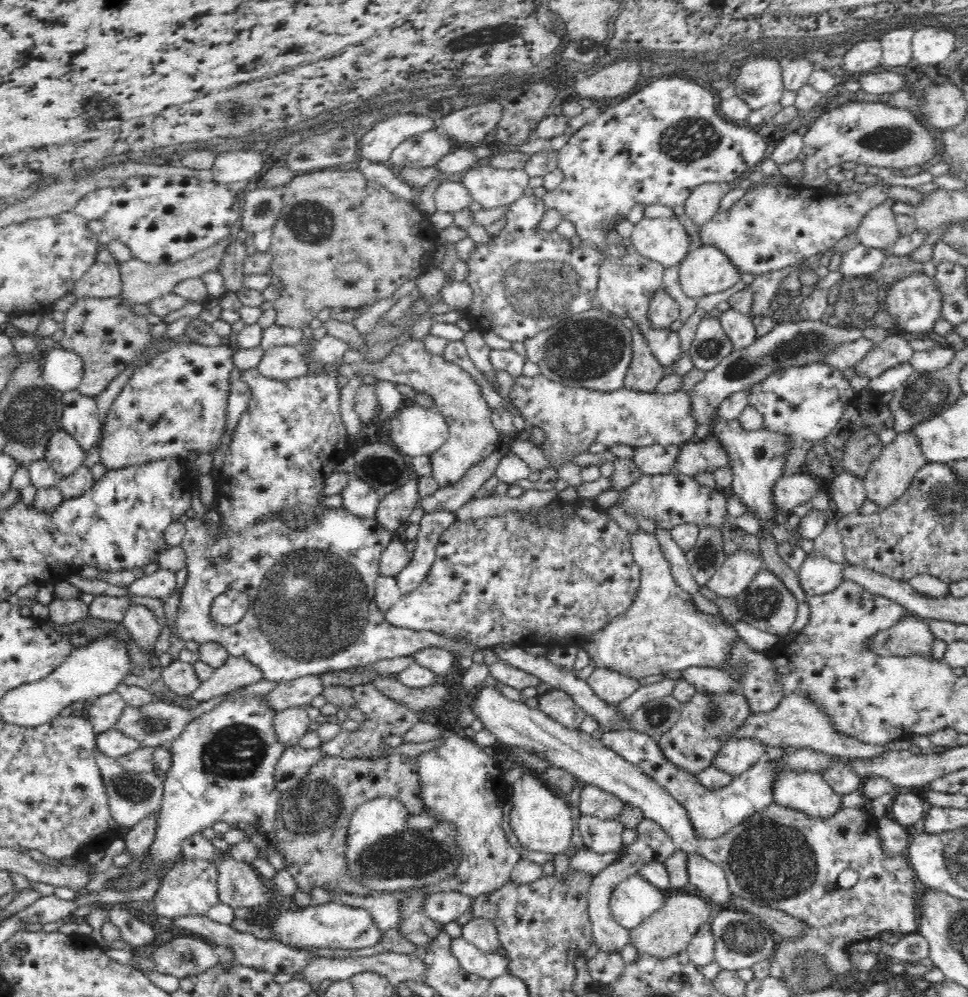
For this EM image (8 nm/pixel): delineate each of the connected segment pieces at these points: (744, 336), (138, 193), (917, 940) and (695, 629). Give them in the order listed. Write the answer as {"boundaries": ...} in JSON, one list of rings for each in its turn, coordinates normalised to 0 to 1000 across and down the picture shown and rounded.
{"boundaries":[[[[754,310],[747,313],[745,326],[756,342],[757,352],[765,352],[774,348],[781,339],[781,329],[777,318],[762,311]]],[[[145,177],[145,179],[132,179],[132,181],[128,183],[128,187],[118,193],[118,207],[113,209],[113,212],[106,217],[105,222],[106,230],[114,233],[114,236],[120,238],[123,243],[130,245],[132,250],[136,252],[136,258],[138,258],[138,260],[154,264],[155,266],[165,266],[168,264],[182,265],[182,263],[190,263],[192,259],[196,259],[196,257],[200,257],[200,255],[209,253],[209,251],[213,251],[213,249],[217,249],[217,247],[227,245],[233,237],[238,237],[240,229],[243,229],[244,221],[249,219],[249,210],[248,205],[244,201],[244,196],[240,195],[238,188],[231,184],[226,184],[221,181],[207,181],[207,179],[204,178],[192,179],[192,177]]],[[[949,935],[927,938],[919,946],[909,949],[909,957],[923,964],[939,967],[960,959],[959,944]]],[[[661,531],[658,535],[650,536],[650,541],[655,562],[661,567],[662,572],[662,584],[658,598],[645,616],[640,616],[622,632],[613,636],[610,642],[599,650],[605,652],[610,660],[614,662],[614,668],[634,671],[634,673],[643,674],[659,682],[661,679],[674,678],[674,676],[688,677],[695,672],[706,673],[713,668],[729,668],[743,670],[762,684],[764,675],[754,669],[754,656],[756,656],[758,644],[765,642],[760,629],[742,617],[721,612],[716,605],[716,598],[696,583],[694,573],[692,573],[694,568],[686,559],[676,535]]]]}

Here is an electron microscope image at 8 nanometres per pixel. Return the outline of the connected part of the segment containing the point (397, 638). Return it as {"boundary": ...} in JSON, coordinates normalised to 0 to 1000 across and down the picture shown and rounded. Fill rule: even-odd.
{"boundary":[[[348,362],[345,364],[339,364],[337,365],[338,367],[336,368],[336,371],[329,376],[320,376],[316,375],[315,377],[309,378],[309,379],[304,379],[301,381],[293,381],[293,382],[287,382],[287,381],[282,381],[281,379],[276,379],[275,377],[272,377],[268,372],[267,369],[262,370],[257,370],[257,371],[252,371],[250,372],[250,377],[249,381],[255,384],[258,387],[259,393],[259,398],[258,401],[255,405],[255,410],[249,415],[249,418],[245,424],[245,427],[242,430],[241,436],[239,437],[239,442],[237,444],[237,450],[232,453],[232,457],[230,459],[230,466],[226,471],[226,479],[223,480],[223,507],[224,507],[224,513],[227,516],[227,519],[231,522],[231,525],[235,527],[233,531],[236,531],[236,534],[231,534],[231,536],[228,536],[226,534],[226,530],[224,530],[225,527],[219,527],[216,526],[217,528],[211,528],[207,526],[207,523],[199,520],[199,521],[190,521],[190,529],[192,529],[192,536],[190,539],[190,542],[187,544],[187,549],[190,551],[190,554],[192,555],[192,571],[193,571],[193,580],[191,587],[189,589],[189,593],[187,594],[187,601],[185,608],[183,610],[183,619],[182,619],[182,624],[183,624],[183,636],[185,640],[190,641],[191,643],[193,642],[200,642],[200,644],[204,644],[206,647],[212,644],[221,644],[229,647],[229,649],[233,650],[233,652],[237,654],[237,658],[241,659],[252,659],[256,661],[262,668],[265,668],[270,673],[271,673],[271,678],[273,682],[276,682],[277,684],[289,684],[289,685],[294,685],[301,682],[304,682],[305,680],[308,679],[313,679],[316,677],[329,677],[329,676],[334,676],[336,674],[340,674],[343,671],[347,672],[355,672],[355,671],[361,671],[361,670],[367,670],[367,669],[378,669],[381,666],[384,666],[385,664],[388,663],[394,663],[397,661],[403,661],[403,660],[409,660],[409,659],[421,659],[425,658],[426,655],[429,655],[430,653],[439,651],[440,649],[457,649],[463,653],[465,653],[467,656],[473,655],[475,657],[475,660],[478,658],[487,658],[493,653],[497,652],[499,653],[502,650],[495,650],[495,648],[485,648],[482,644],[475,644],[472,642],[472,640],[469,640],[468,638],[461,638],[460,636],[450,636],[449,634],[446,634],[445,632],[426,632],[426,631],[420,631],[420,630],[413,630],[409,629],[399,621],[397,621],[397,615],[390,610],[390,607],[387,604],[387,582],[393,578],[393,569],[392,569],[392,562],[393,562],[393,557],[395,556],[395,553],[401,548],[401,545],[409,538],[409,536],[405,536],[401,531],[395,529],[393,527],[393,524],[388,521],[384,521],[381,523],[377,523],[374,520],[371,520],[370,518],[367,518],[366,516],[363,516],[361,512],[357,512],[355,510],[350,510],[350,511],[339,511],[333,509],[333,498],[335,497],[335,491],[336,491],[336,481],[346,473],[346,469],[350,466],[350,464],[353,463],[353,460],[355,459],[355,456],[360,453],[362,453],[362,447],[361,447],[361,441],[360,441],[360,436],[358,436],[358,431],[357,431],[357,426],[354,424],[354,421],[352,420],[352,411],[351,411],[351,392],[352,389],[349,388],[349,377],[353,375],[353,373],[349,372],[349,369],[351,367],[356,367],[357,371],[357,366],[352,362]],[[293,510],[300,510],[298,512],[298,516],[292,517],[292,518],[300,518],[302,519],[303,517],[310,517],[311,515],[317,515],[320,518],[322,518],[322,526],[320,526],[317,529],[314,529],[313,531],[300,531],[291,526],[292,522],[290,522],[290,519],[284,520],[284,521],[276,521],[273,522],[272,525],[265,525],[268,521],[271,520],[276,520],[276,517],[279,517],[280,514],[289,514]],[[242,591],[248,594],[252,594],[255,596],[255,599],[257,600],[257,607],[255,608],[255,613],[253,614],[253,617],[250,619],[250,622],[248,624],[242,625],[241,627],[238,628],[228,628],[225,627],[221,622],[218,622],[217,618],[217,612],[218,612],[218,606],[221,604],[221,600],[224,598],[227,598],[227,596],[231,596],[232,594],[236,594],[236,592]]]}

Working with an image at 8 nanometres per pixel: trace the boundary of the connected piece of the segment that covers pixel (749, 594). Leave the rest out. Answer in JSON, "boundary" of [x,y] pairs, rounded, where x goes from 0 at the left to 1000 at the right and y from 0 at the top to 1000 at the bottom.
{"boundary":[[[787,570],[775,585],[775,588],[760,599],[765,622],[795,636],[805,638],[812,637],[820,622],[824,612],[824,603],[816,591],[792,570]]]}

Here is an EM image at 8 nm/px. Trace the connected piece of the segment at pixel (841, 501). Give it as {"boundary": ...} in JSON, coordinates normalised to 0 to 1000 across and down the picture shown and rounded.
{"boundary":[[[870,472],[854,485],[858,489],[856,497],[863,518],[886,515],[890,511],[890,506],[896,501],[890,479]]]}

